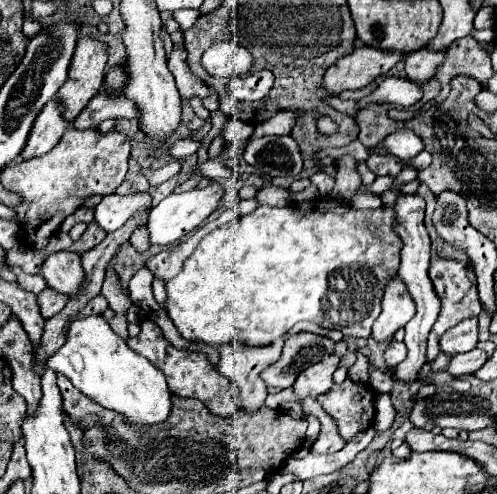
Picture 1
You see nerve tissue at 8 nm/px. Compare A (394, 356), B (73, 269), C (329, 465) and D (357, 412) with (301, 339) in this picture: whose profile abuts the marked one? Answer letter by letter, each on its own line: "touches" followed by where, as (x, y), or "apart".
A: apart
B: apart
C: apart
D: apart

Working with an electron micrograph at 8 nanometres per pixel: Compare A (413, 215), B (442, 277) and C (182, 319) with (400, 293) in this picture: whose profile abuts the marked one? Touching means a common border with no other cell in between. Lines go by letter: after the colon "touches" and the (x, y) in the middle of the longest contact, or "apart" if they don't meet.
A: touches (409, 295)
B: apart
C: touches (380, 302)

